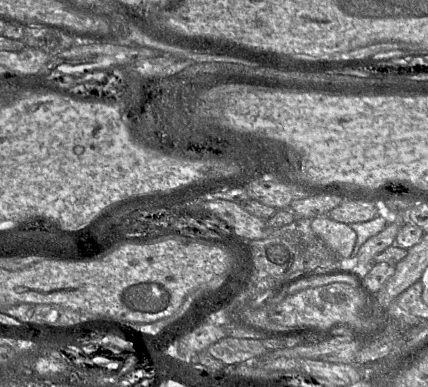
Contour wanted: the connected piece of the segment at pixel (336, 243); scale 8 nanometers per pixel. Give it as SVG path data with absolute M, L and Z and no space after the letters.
M319 216L311 220L311 228L328 247L342 258L351 257L357 234L349 224L337 222L328 216Z

